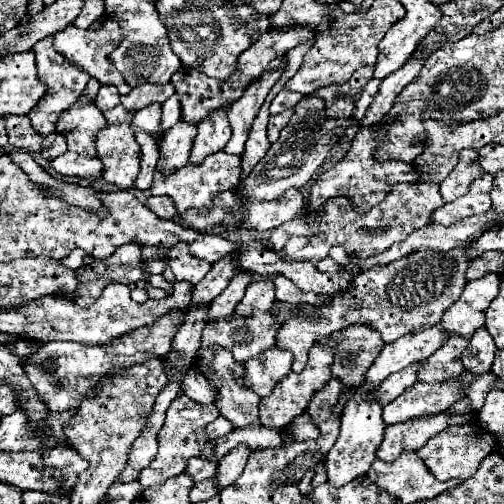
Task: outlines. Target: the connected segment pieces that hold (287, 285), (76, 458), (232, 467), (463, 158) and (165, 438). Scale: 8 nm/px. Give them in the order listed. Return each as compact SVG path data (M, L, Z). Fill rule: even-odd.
M273 276L271 280L275 284L275 296L277 296L277 300L283 300L283 302L317 306L317 304L329 304L333 300L333 296L317 296L315 292L303 292L303 290L299 290L285 276Z
M51 448L43 452L43 462L63 472L63 488L67 492L71 492L71 488L75 486L77 476L87 470L87 460L81 458L75 448Z
M241 444L237 448L233 448L221 462L219 462L219 470L217 470L217 476L215 480L219 482L219 488L225 488L225 486L231 486L241 474L243 474L243 468L247 464L247 458L251 454L251 448Z
M463 150L459 156L459 164L453 168L453 172L441 182L441 196L445 202L451 202L459 196L463 196L471 182L481 178L485 172L479 168L479 152L477 150Z
M179 394L171 402L171 408L167 410L165 426L159 430L159 436L157 436L159 452L151 460L151 464L147 468L143 468L143 472L139 474L139 484L143 488L151 488L155 484L163 484L171 476L181 474L187 468L187 460L193 456L199 456L199 452L203 452L203 444L209 440L205 434L205 426L209 422L213 422L217 416L219 416L219 410L215 404L209 404L209 406L195 404L195 400L189 400L187 396Z

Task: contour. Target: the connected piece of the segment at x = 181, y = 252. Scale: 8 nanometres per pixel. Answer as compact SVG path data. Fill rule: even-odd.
M177 244L169 250L169 268L173 270L177 280L185 280L195 286L211 270L211 264L191 256L187 244Z

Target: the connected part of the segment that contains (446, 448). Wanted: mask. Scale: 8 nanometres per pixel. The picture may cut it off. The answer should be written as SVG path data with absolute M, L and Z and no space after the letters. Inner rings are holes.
M465 424L465 426L449 426L441 434L433 436L417 454L431 470L431 474L435 474L437 480L441 482L451 478L467 480L477 472L481 460L493 452L493 446L495 446L493 434L483 430L479 424Z

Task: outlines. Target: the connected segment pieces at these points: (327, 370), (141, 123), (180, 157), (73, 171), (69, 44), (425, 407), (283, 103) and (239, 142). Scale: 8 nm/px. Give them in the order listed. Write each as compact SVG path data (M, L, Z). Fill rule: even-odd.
M315 344L315 348L309 350L309 362L303 368L303 372L301 374L289 372L283 380L279 380L279 384L275 384L271 396L261 398L261 402L259 402L261 424L267 426L267 428L283 428L295 416L299 416L299 412L303 412L307 408L307 404L313 398L313 394L317 390L321 390L331 380L331 364L333 364L333 352L331 352L331 348L323 346L323 344Z
M151 104L143 110L139 110L133 118L133 130L147 130L149 134L157 136L157 128L159 128L159 120L161 120L161 106L159 104Z
M179 122L159 142L159 162L157 168L163 168L163 172L175 172L175 168L183 168L189 162L189 152L193 138L197 134L195 124Z
M65 152L57 160L51 162L53 170L63 176L79 176L79 178L99 178L103 174L103 162L97 158L79 156L75 152Z
M99 18L99 20L93 22L87 30L79 30L79 28L75 28L75 26L69 26L69 28L65 28L63 32L57 32L57 34L53 36L53 44L55 44L55 50L57 50L59 54L63 54L71 64L83 68L89 76L97 78L99 84L117 86L119 94L125 96L125 94L129 94L131 86L125 84L123 76L119 76L117 68L115 68L115 66L111 64L111 60L109 60L109 54L117 48L119 38L121 38L119 24L115 24L115 20L111 20L111 18Z
M463 372L463 388L459 388L459 384L415 382L401 396L383 406L383 422L391 426L417 416L445 412L451 404L455 404L455 400L463 400L463 396L467 396L465 390L471 386L471 380L475 380L475 374Z
M281 90L275 98L273 98L273 114L279 114L285 108L293 108L293 104L299 100L299 92L291 92L291 90Z
M283 70L277 72L265 72L259 80L255 80L245 92L243 96L231 106L231 110L227 112L227 118L231 122L231 140L227 142L225 152L227 154L237 154L241 156L245 150L245 142L251 130L251 124L259 112L259 108L265 102L265 96L269 94L269 88L273 88L273 84L281 78Z

